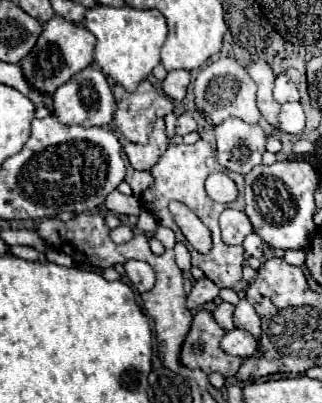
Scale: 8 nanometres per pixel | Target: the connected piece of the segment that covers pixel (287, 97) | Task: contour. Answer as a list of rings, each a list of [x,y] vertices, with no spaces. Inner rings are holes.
[[[279,74],[279,76],[277,76],[277,80],[275,80],[275,88],[273,88],[273,96],[275,96],[275,100],[277,100],[279,104],[299,100],[297,86],[295,86],[285,74]]]

